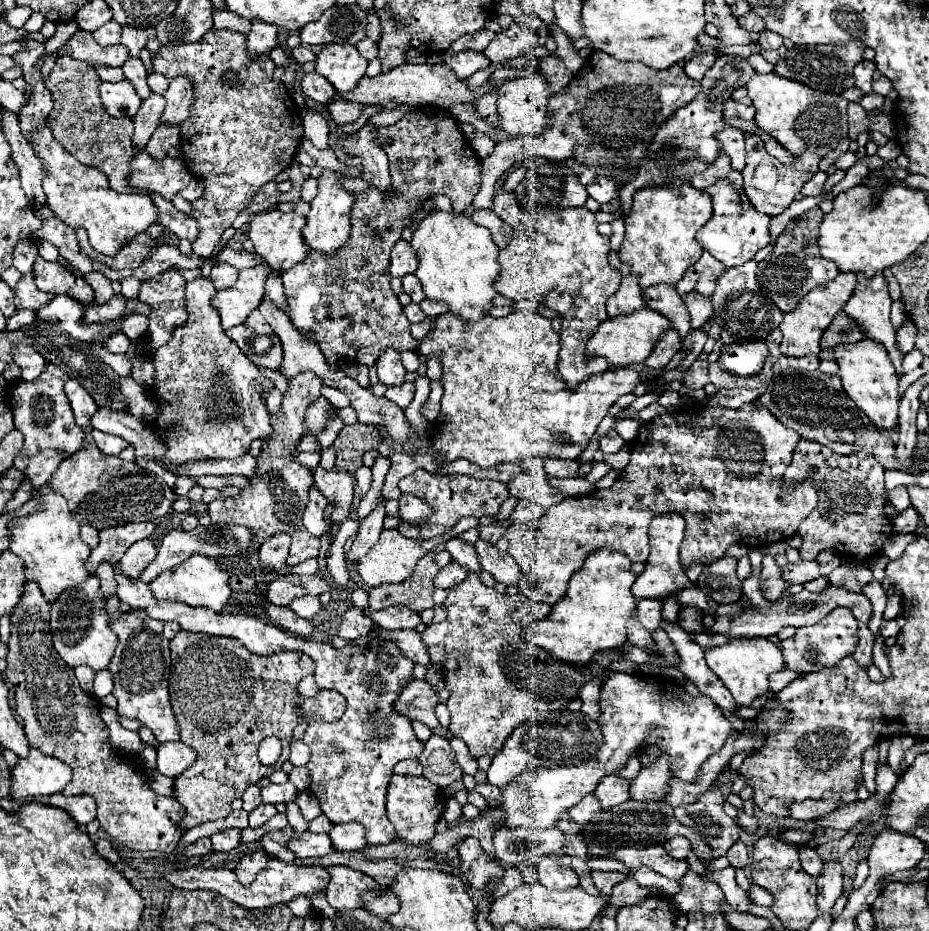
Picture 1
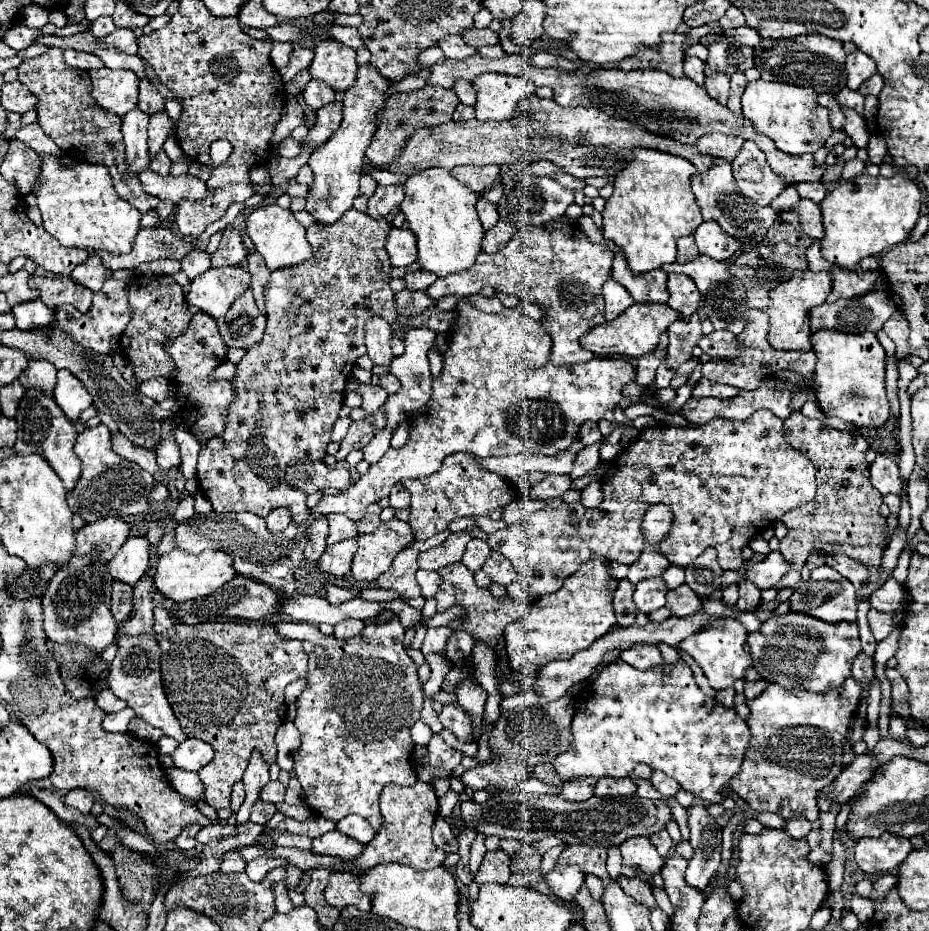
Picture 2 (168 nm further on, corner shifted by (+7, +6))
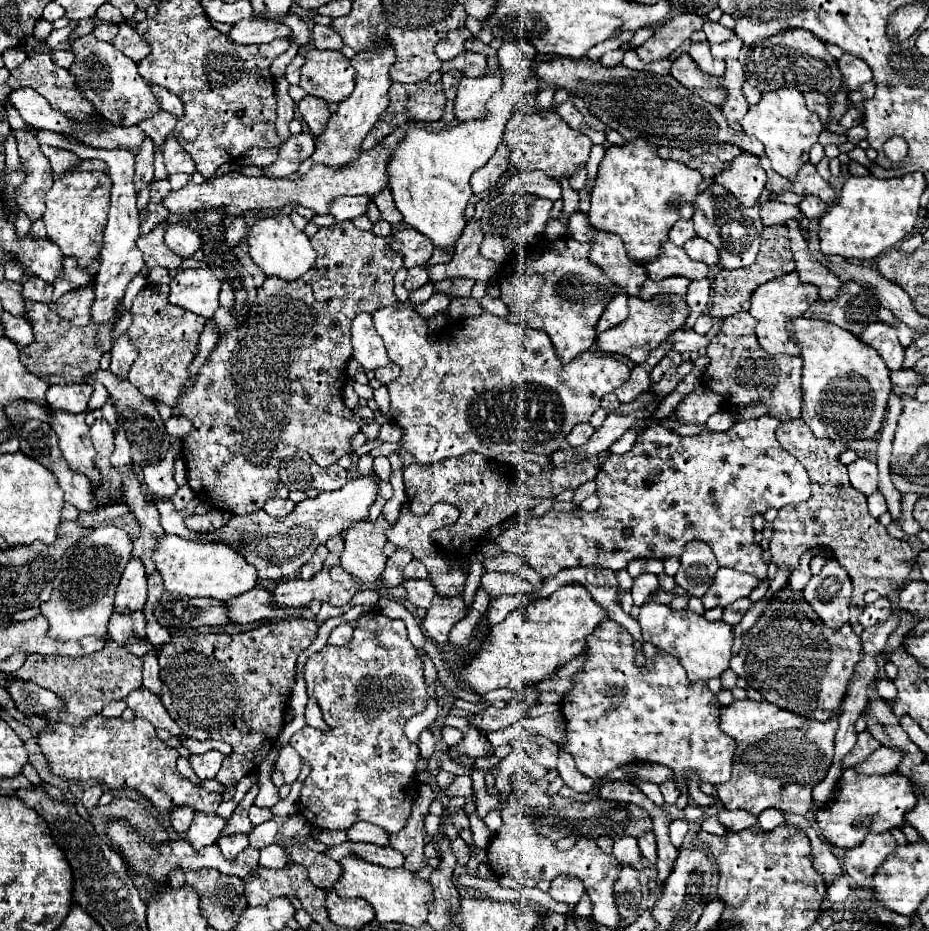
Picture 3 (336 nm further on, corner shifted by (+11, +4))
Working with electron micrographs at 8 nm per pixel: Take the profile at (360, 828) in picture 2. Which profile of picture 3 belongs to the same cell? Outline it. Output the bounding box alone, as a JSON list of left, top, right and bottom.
[346,823,390,847]

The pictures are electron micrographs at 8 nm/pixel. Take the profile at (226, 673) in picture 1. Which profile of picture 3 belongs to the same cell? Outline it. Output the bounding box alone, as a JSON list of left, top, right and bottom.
[158,617,318,787]

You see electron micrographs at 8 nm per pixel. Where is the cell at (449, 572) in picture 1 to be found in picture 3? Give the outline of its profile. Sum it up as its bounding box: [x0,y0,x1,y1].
[402,579,434,609]

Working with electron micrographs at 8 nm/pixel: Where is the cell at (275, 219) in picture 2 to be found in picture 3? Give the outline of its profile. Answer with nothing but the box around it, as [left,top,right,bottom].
[248,215,316,281]

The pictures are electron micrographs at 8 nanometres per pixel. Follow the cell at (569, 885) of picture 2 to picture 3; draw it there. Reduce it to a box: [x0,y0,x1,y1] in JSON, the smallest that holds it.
[548,877,584,907]

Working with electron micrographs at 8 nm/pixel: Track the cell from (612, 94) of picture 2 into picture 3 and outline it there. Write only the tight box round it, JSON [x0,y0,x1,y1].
[538,59,836,205]

